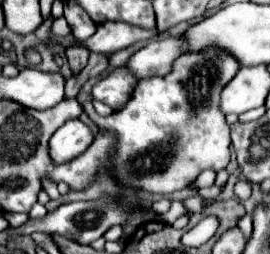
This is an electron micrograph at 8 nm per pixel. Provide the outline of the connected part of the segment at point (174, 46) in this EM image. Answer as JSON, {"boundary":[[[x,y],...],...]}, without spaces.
{"boundary":[[[184,34],[170,36],[164,40],[150,42],[148,46],[134,52],[126,66],[138,78],[148,78],[152,74],[168,74],[168,70],[172,70],[172,62],[186,50],[188,50],[188,42]]]}

